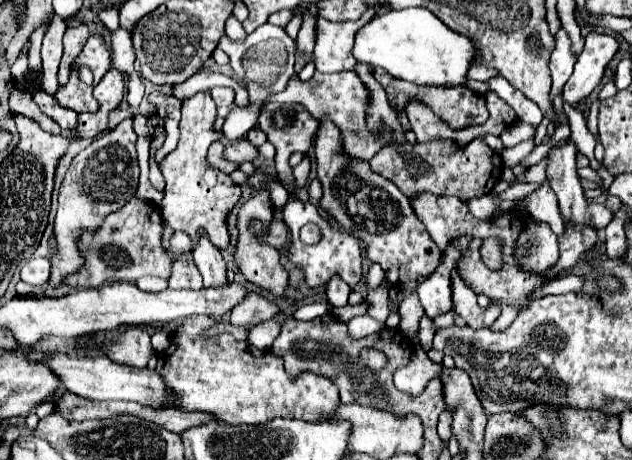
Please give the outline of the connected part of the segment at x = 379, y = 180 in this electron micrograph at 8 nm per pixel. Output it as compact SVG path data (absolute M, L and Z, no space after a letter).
M320 119L318 125L316 165L318 179L324 189L324 197L320 201L322 209L330 213L342 229L358 235L364 241L368 259L378 261L388 283L404 295L404 301L398 309L402 317L400 331L408 339L414 339L418 333L418 319L424 315L420 301L416 301L416 287L440 263L440 249L432 243L432 239L428 239L426 227L420 223L420 219L416 219L410 201L400 195L398 187L392 187L392 183L388 183L384 177L372 173L368 163L344 159L340 153L340 131L330 119Z

